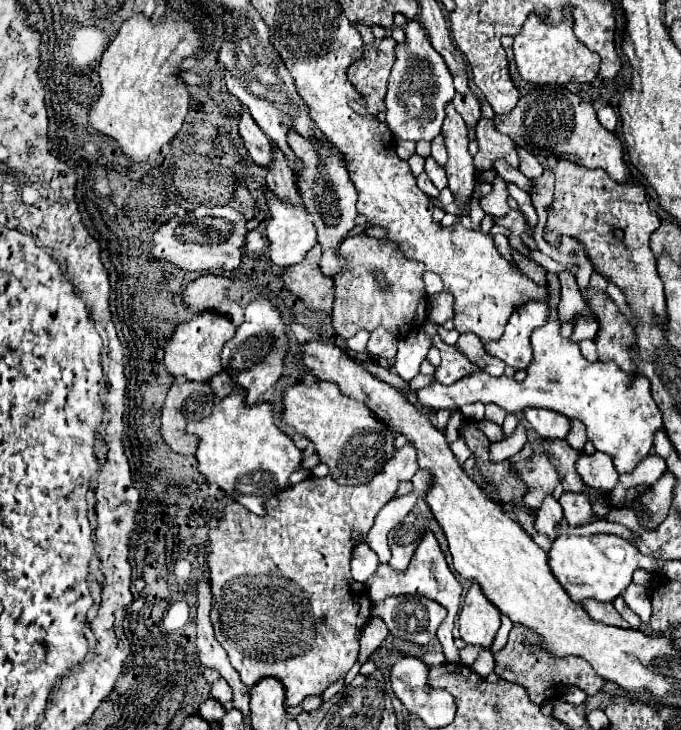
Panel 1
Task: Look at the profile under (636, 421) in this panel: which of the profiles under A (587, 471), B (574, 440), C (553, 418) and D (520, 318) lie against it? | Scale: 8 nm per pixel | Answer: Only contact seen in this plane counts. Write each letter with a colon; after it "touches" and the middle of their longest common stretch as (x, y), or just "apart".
A: touches (614, 466)
B: touches (583, 426)
C: touches (550, 410)
D: touches (539, 326)

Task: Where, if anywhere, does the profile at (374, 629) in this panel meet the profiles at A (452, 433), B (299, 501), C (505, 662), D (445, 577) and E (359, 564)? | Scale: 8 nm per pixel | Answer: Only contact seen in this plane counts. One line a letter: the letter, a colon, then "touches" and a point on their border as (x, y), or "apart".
A: apart
B: touches (360, 638)
C: apart
D: apart
E: apart

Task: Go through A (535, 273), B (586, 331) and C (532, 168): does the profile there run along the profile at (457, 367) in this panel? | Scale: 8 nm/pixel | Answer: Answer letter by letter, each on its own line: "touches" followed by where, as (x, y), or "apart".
A: apart
B: apart
C: apart

